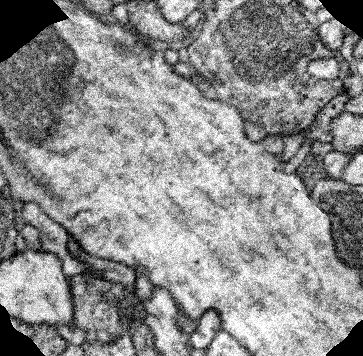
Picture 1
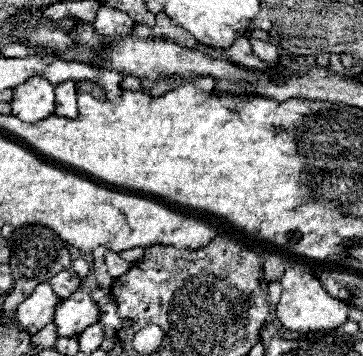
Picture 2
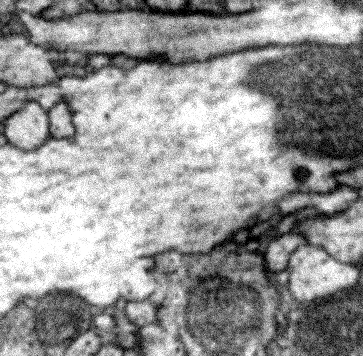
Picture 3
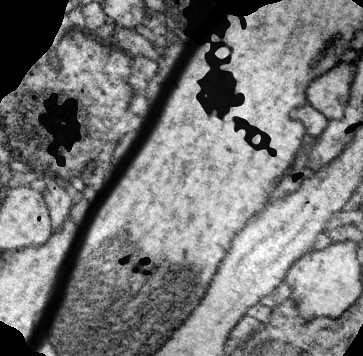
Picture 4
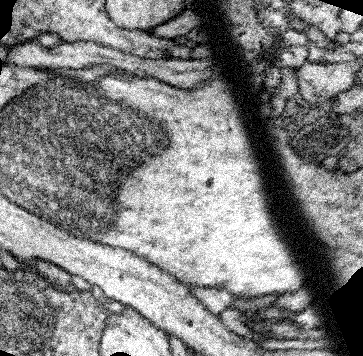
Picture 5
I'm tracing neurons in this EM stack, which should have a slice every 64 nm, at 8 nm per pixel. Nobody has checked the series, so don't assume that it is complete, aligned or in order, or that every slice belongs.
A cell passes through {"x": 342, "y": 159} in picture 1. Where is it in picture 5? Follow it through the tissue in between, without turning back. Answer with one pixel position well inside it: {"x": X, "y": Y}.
{"x": 362, "y": 98}

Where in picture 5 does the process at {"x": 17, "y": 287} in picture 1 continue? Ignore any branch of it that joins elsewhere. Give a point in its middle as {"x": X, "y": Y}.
{"x": 128, "y": 342}

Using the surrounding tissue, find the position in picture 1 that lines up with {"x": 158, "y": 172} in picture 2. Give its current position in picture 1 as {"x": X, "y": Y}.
{"x": 187, "y": 216}

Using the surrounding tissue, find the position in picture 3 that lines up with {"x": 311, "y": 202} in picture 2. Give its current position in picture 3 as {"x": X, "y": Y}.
{"x": 309, "y": 140}

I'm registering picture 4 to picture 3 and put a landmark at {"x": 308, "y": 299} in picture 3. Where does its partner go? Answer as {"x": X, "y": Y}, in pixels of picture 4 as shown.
{"x": 5, "y": 197}

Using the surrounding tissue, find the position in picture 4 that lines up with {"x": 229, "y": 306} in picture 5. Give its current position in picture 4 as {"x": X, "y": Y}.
{"x": 304, "y": 167}

